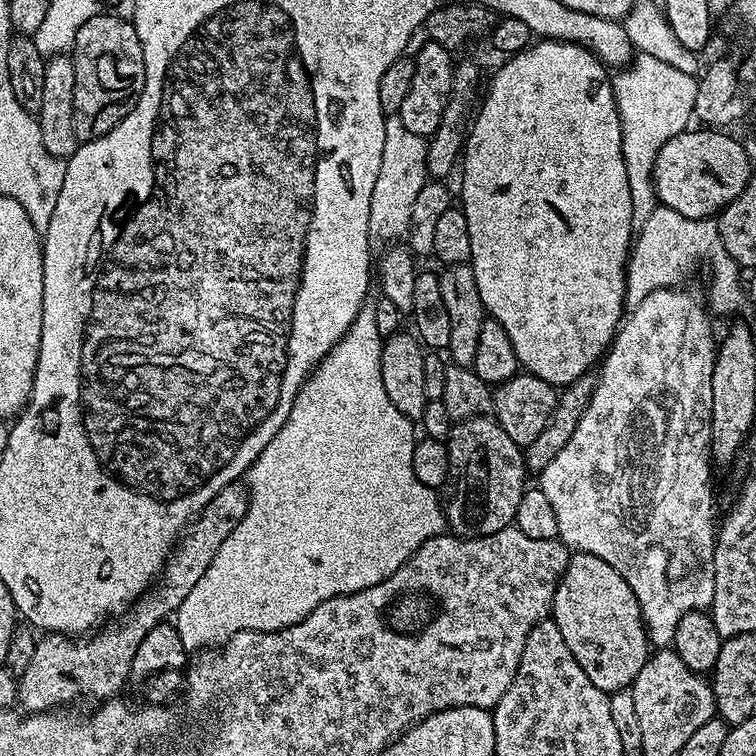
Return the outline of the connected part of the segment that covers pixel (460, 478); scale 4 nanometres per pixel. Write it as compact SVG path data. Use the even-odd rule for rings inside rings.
M491 415L471 416L468 420L453 423L452 433L446 441L450 470L446 493L448 500L443 501L444 519L447 527L461 538L470 536L489 536L498 530L509 527L515 521L518 502L522 502L522 494L526 487L525 453L514 442L510 442L510 434L502 430L502 426Z

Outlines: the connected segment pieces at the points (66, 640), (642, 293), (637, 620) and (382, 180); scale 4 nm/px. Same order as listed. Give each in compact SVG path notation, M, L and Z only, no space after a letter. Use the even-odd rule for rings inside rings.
M243 483L228 484L222 489L220 495L215 496L200 511L200 515L195 517L184 529L172 549L172 555L168 557L168 562L164 565L155 583L132 605L128 615L125 615L119 622L113 623L116 624L113 628L108 628L109 626L101 627L95 635L88 638L93 638L93 640L88 640L85 644L75 644L72 641L75 639L64 634L41 635L36 641L34 658L30 661L30 666L26 666L24 673L18 677L16 700L18 704L21 704L19 707L28 714L47 712L67 705L64 703L67 702L68 696L93 696L96 702L103 702L123 693L120 691L123 690L124 683L129 683L134 654L138 654L138 646L142 646L142 638L146 638L146 634L154 626L165 623L169 617L176 613L178 606L182 606L182 598L186 598L186 594L190 594L190 590L194 590L194 585L202 578L202 574L206 574L210 562L214 562L214 554L218 554L218 546L222 546L222 542L226 542L226 538L230 538L234 526L238 526L238 522L242 522L242 518L246 518L247 509L248 489Z
M658 206L654 214L650 214L635 233L628 258L628 270L624 278L625 305L629 309L634 309L646 298L646 294L654 294L654 290L677 287L683 281L680 279L699 260L705 260L718 279L724 280L728 276L728 296L716 296L710 300L711 311L717 317L734 315L743 304L746 304L746 288L743 283L740 285L742 275L740 265L730 258L730 254L722 246L716 220L686 218L686 214L678 214L678 210Z
M572 552L568 565L556 587L550 618L562 630L562 639L570 646L570 654L586 670L586 678L609 694L629 687L648 661L650 645L644 615L634 598L634 590L610 566L594 554Z
M399 118L385 119L384 125L386 126L386 146L382 146L382 166L378 166L378 182L374 182L374 194L370 194L370 222L368 223L368 234L373 241L376 240L392 240L388 242L396 242L399 238L407 237L408 222L412 218L412 211L414 210L414 198L418 198L418 190L422 190L422 186L427 184L430 177L428 175L428 140L423 136L412 133L406 130L406 126L402 126Z

